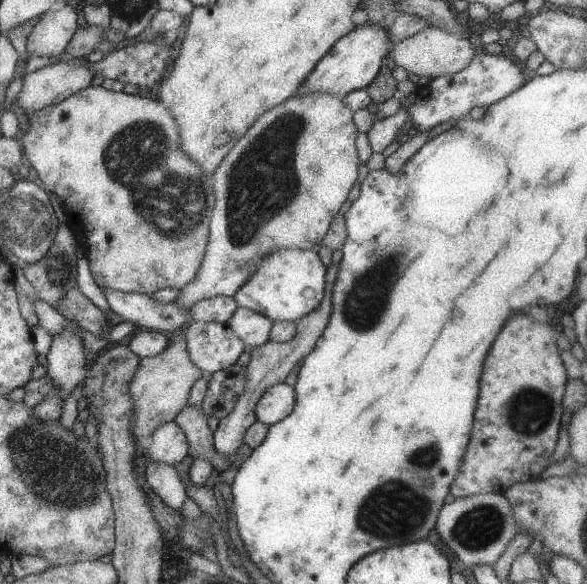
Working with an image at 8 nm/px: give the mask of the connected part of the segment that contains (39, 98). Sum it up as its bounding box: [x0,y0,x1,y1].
[18,57,94,117]

